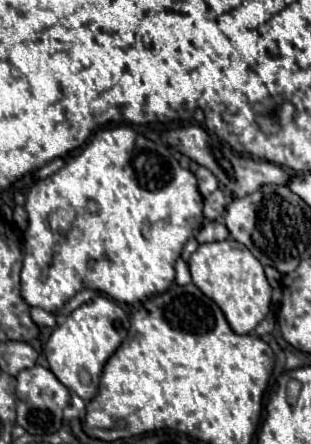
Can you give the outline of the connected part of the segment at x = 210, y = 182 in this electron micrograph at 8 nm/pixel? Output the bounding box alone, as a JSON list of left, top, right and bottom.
[196,166,218,196]

